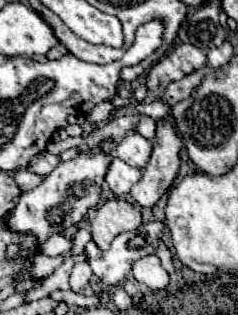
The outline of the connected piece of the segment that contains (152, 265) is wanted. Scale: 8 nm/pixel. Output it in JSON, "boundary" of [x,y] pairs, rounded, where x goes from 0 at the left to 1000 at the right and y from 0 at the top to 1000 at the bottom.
{"boundary":[[[618,810],[584,829],[559,835],[559,873],[584,898],[601,898],[609,911],[626,911],[634,924],[668,924],[693,917],[710,898],[710,873],[702,860],[676,848],[676,829],[660,810]]]}

